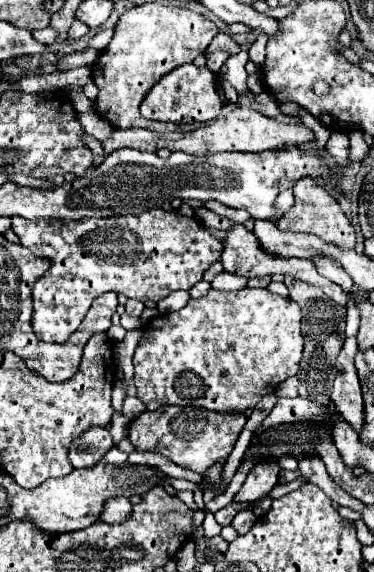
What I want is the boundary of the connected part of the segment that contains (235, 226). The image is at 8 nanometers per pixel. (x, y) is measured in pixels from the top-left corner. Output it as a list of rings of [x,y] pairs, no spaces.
[[[232,222],[230,230],[226,230],[226,238],[224,238],[224,250],[222,250],[222,256],[220,256],[220,262],[224,264],[224,270],[226,272],[232,272],[232,274],[240,274],[240,276],[246,276],[246,278],[256,278],[256,276],[266,276],[266,274],[284,274],[284,276],[292,276],[292,278],[298,278],[298,280],[304,280],[308,284],[316,284],[318,288],[322,288],[326,292],[328,298],[332,298],[336,304],[342,304],[346,306],[348,302],[348,296],[354,296],[352,292],[344,292],[338,284],[322,278],[316,270],[316,266],[310,262],[310,260],[298,260],[298,258],[280,258],[280,256],[270,256],[266,252],[260,250],[260,244],[258,240],[254,240],[254,234],[248,232],[244,228],[244,224],[238,224],[238,222]]]

